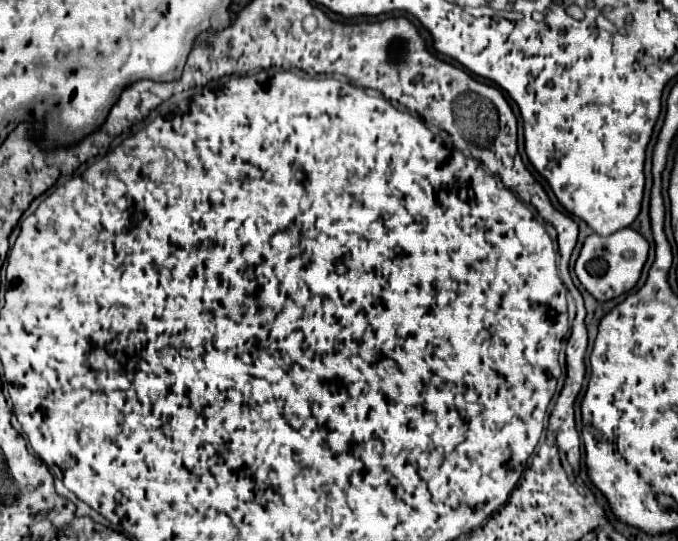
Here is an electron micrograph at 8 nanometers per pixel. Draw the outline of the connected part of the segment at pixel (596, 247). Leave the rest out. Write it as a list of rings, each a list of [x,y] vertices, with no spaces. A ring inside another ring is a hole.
[[[618,229],[612,235],[590,235],[586,237],[580,257],[576,259],[576,277],[584,289],[598,301],[608,301],[628,293],[640,279],[642,267],[648,259],[648,241],[634,229]]]

